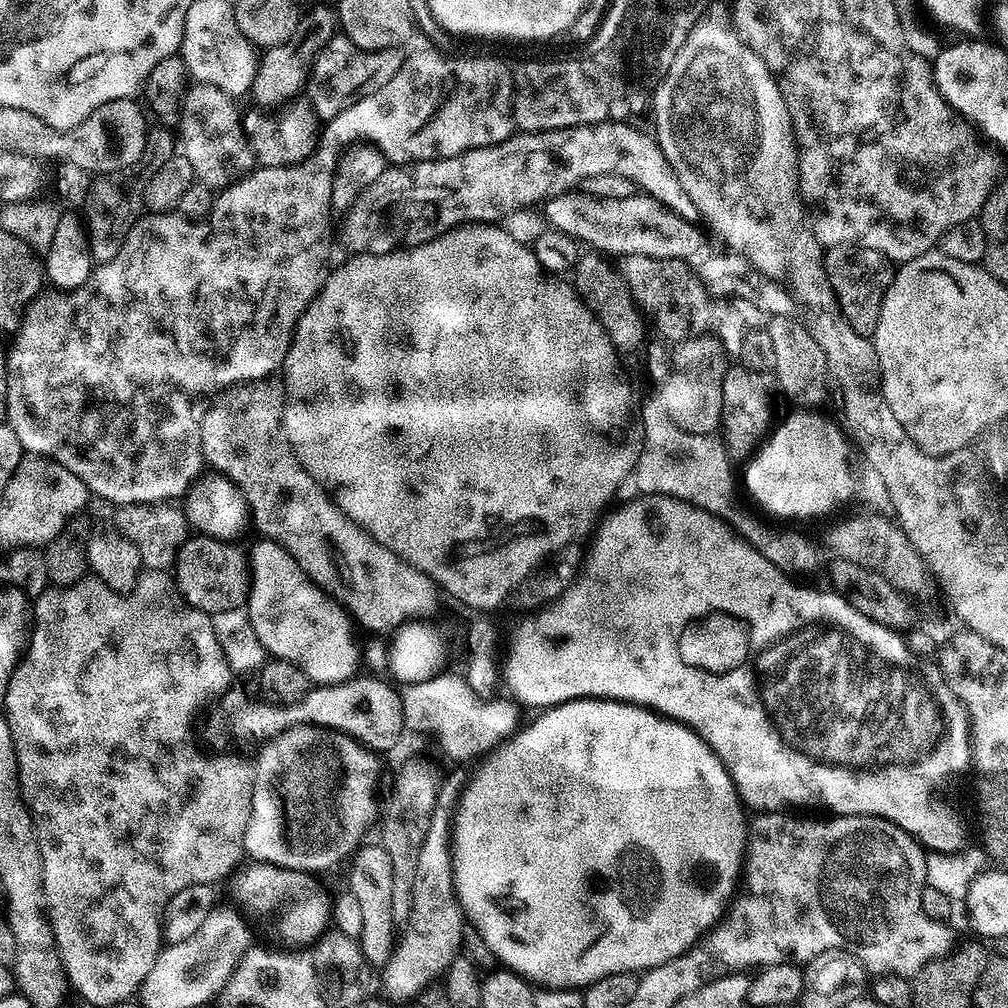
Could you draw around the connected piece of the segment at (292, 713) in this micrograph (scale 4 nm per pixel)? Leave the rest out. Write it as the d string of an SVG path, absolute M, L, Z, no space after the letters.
M363 674L341 684L313 687L301 704L287 709L286 716L287 723L292 726L310 724L318 728L331 728L333 732L345 732L377 754L384 754L387 748L394 747L400 735L406 732L400 692L376 676Z

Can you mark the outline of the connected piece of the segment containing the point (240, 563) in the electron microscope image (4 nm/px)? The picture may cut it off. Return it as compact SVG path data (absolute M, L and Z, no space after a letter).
M203 534L189 535L180 548L174 565L174 579L186 603L203 612L238 610L248 602L250 589L250 560L239 548L239 543L216 540L213 536Z

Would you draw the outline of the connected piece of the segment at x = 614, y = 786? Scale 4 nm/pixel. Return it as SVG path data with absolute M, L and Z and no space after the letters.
M567 700L565 704L555 704L553 708L545 708L539 713L537 720L523 725L519 730L492 749L475 765L476 773L467 777L460 799L456 801L454 815L450 823L450 847L452 860L452 878L456 900L460 904L465 921L480 935L480 940L493 952L495 959L509 972L517 972L525 980L544 990L575 989L583 990L606 978L610 974L630 972L643 974L650 968L657 968L674 958L678 958L687 948L692 947L697 940L718 920L726 910L726 901L733 895L742 872L742 857L746 843L746 816L738 803L738 797L732 787L724 768L712 751L691 729L669 720L638 704L621 704L619 700Z

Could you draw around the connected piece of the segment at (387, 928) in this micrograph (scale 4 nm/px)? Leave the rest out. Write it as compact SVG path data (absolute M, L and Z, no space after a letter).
M379 842L361 843L351 857L352 873L348 876L347 887L358 898L358 906L362 909L362 934L359 936L360 949L369 964L384 966L392 954L392 949L397 943L397 928L393 915L393 867L390 854L386 852L383 844Z

